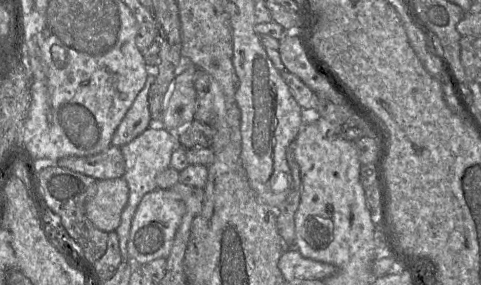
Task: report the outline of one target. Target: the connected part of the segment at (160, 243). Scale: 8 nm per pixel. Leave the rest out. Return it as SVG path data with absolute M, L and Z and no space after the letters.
M156 189L141 199L132 219L127 250L135 265L144 265L171 252L176 232L185 214L186 205L181 196L170 189Z

